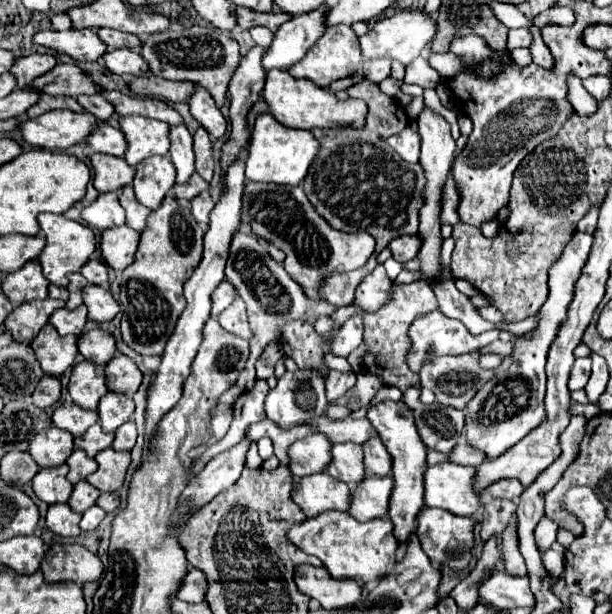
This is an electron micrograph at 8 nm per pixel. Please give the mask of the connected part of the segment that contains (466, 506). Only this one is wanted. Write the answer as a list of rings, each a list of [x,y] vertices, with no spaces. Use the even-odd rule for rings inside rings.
[[[453,462],[429,466],[425,472],[425,506],[443,508],[455,516],[473,516],[483,508],[475,486],[475,468]]]

